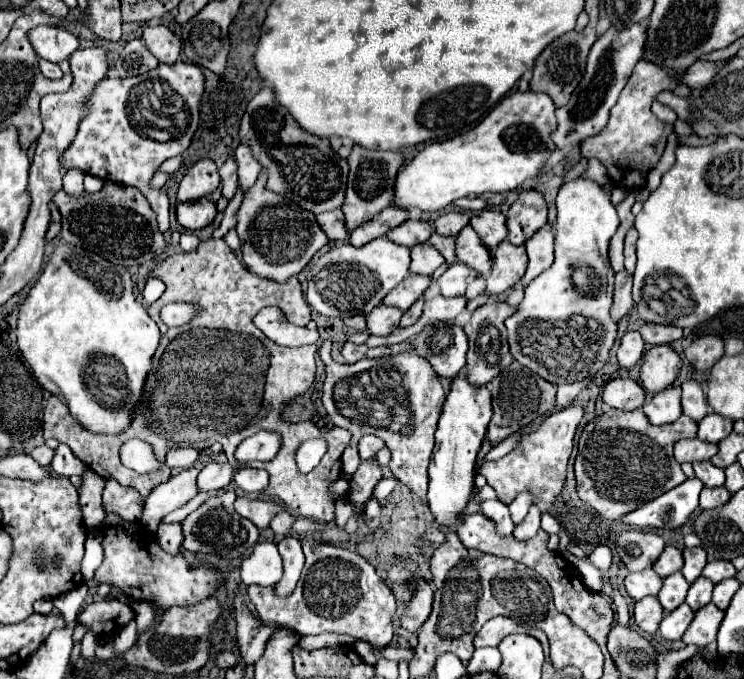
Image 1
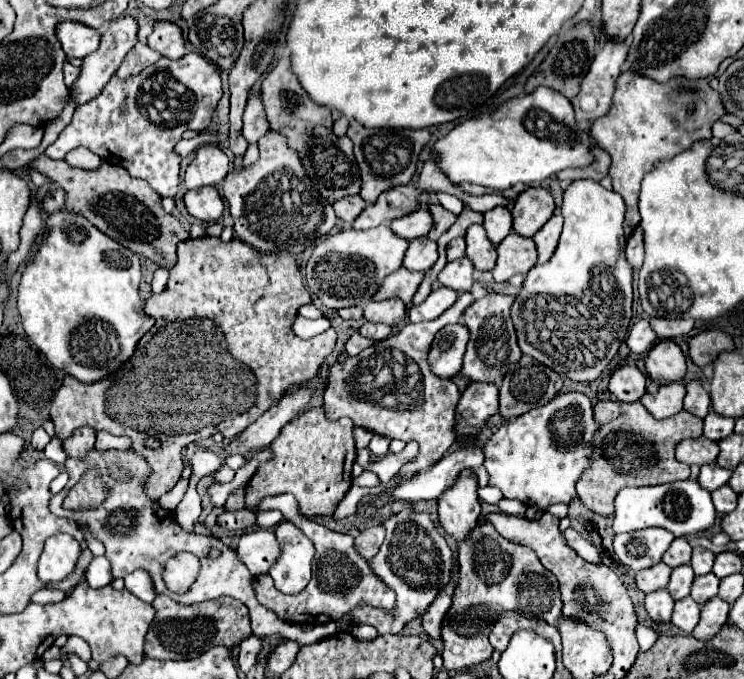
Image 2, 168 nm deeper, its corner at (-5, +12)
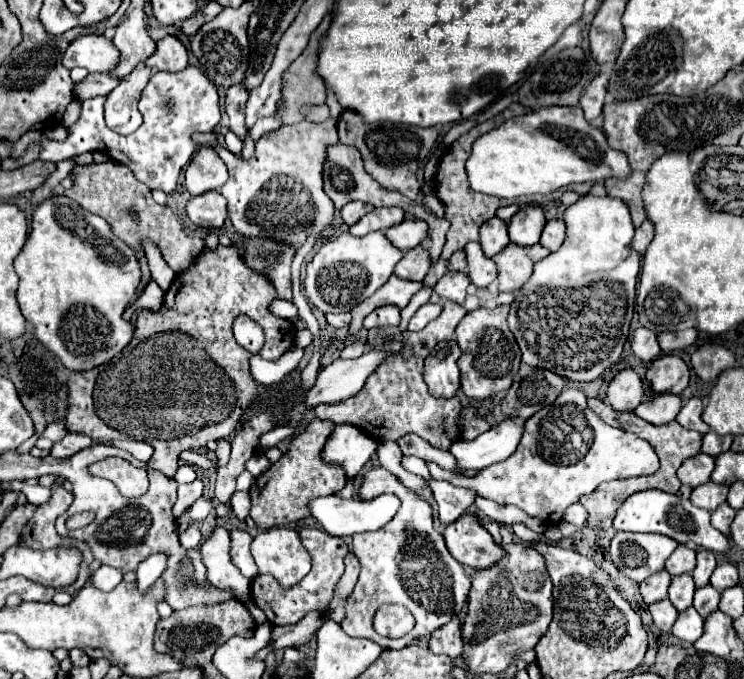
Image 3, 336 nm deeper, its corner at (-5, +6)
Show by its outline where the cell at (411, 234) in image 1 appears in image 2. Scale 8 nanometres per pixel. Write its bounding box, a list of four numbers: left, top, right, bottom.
[390,208,432,240]

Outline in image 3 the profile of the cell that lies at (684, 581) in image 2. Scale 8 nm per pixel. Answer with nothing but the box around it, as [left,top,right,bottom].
[668,574,694,610]

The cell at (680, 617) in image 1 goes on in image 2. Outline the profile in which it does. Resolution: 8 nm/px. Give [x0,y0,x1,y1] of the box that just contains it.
[672,596,700,632]

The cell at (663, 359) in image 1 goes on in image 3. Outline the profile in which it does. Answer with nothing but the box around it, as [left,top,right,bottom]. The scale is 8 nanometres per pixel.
[646,354,690,394]

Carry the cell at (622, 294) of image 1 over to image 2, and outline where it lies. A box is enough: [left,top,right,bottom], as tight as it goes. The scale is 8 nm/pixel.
[626,226,644,270]

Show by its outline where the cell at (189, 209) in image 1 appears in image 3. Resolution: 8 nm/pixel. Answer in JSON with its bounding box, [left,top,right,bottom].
[186,192,226,228]

